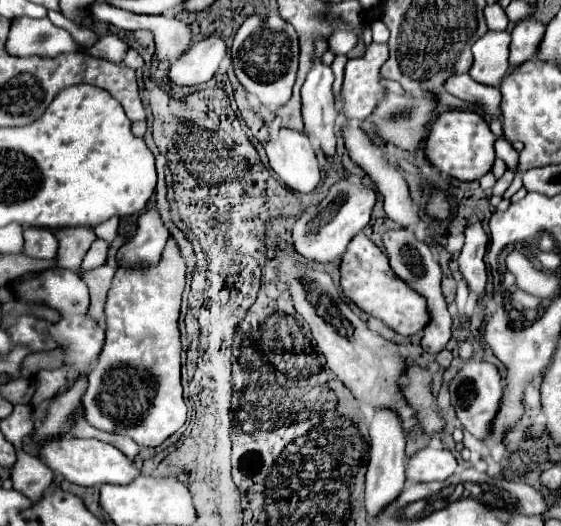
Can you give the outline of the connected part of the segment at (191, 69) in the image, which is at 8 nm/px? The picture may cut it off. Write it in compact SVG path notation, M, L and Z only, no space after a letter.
M208 37L194 43L182 59L174 61L168 71L168 81L180 87L192 87L206 83L214 77L222 57L226 55L226 45L220 37Z

